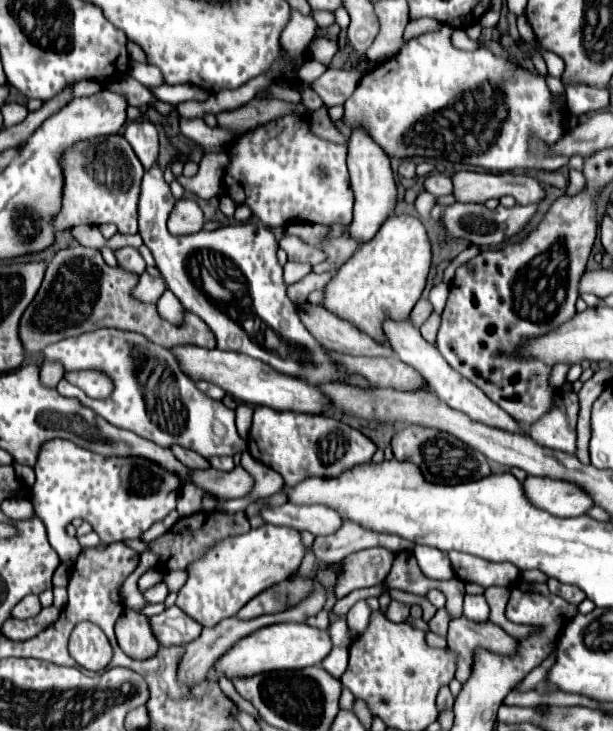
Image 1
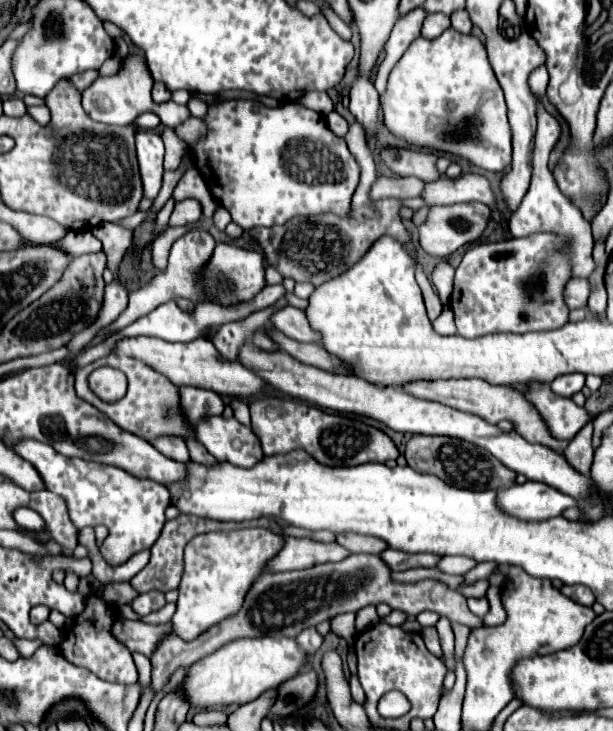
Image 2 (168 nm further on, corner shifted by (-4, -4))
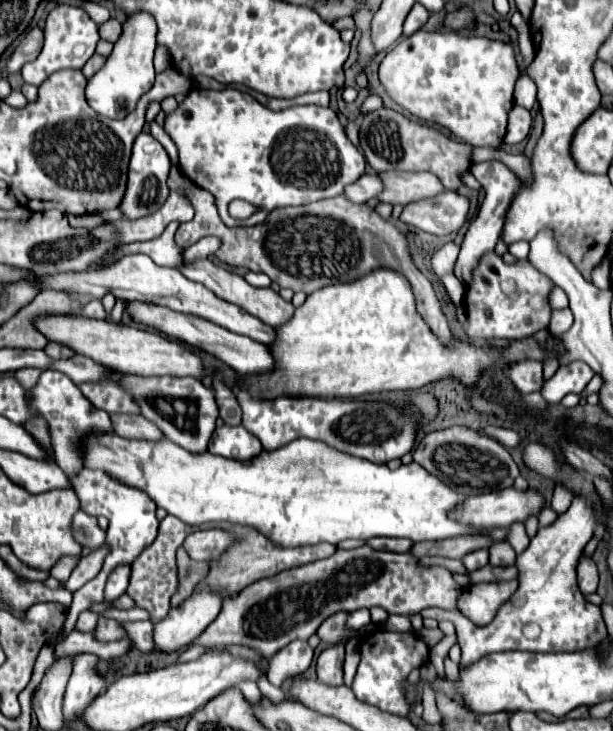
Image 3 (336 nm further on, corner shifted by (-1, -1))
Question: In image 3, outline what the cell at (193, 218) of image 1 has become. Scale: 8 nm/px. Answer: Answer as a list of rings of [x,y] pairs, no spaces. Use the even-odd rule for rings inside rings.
[[[195,259],[195,261],[191,261],[191,263],[179,265],[177,269],[179,269],[181,275],[185,275],[189,281],[195,281],[195,283],[205,285],[205,287],[207,287],[209,291],[213,291],[219,299],[229,301],[229,303],[233,303],[233,305],[239,305],[241,309],[245,309],[245,311],[251,313],[253,317],[261,319],[265,325],[271,325],[273,329],[285,325],[285,323],[293,317],[293,313],[295,313],[293,303],[285,301],[285,299],[283,299],[279,293],[275,293],[273,289],[269,289],[269,287],[267,287],[267,289],[257,289],[257,287],[249,285],[243,277],[239,277],[239,275],[235,275],[235,273],[231,273],[231,271],[227,271],[227,269],[223,269],[223,267],[219,267],[219,265],[215,265],[211,259]]]

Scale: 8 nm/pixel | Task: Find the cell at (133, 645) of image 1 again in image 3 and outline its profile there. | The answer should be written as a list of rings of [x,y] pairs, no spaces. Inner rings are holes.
[[[297,639],[289,643],[285,649],[281,649],[271,657],[267,675],[269,683],[273,683],[275,687],[283,687],[287,679],[295,679],[297,675],[305,673],[311,661],[313,661],[313,649],[309,647],[307,641]]]

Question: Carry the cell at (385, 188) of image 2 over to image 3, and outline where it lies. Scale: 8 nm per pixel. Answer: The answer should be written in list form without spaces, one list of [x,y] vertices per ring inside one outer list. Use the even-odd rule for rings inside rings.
[[[365,173],[359,181],[349,185],[349,189],[345,189],[343,195],[349,197],[349,201],[353,203],[367,203],[369,199],[379,197],[383,189],[385,189],[385,183],[377,173]]]

